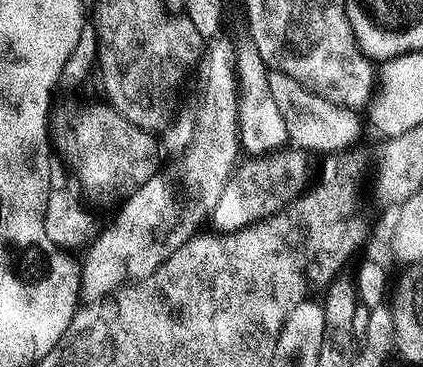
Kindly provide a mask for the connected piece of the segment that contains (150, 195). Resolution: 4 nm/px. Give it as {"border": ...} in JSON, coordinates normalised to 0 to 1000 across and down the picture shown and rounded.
{"border":[[[511,104],[487,123],[480,158],[466,177],[468,204],[480,204],[480,264],[470,272],[470,297],[461,305],[461,351],[452,360],[452,384],[416,447],[388,455],[366,471],[343,507],[333,507],[314,531],[279,559],[281,580],[262,613],[246,619],[203,678],[206,700],[191,708],[187,733],[187,809],[196,828],[232,828],[260,807],[274,785],[303,768],[317,768],[362,747],[400,692],[409,692],[437,659],[473,629],[470,621],[501,586],[522,540],[534,496],[546,485],[567,433],[565,390],[565,221],[556,215],[556,134],[530,104]]]}

